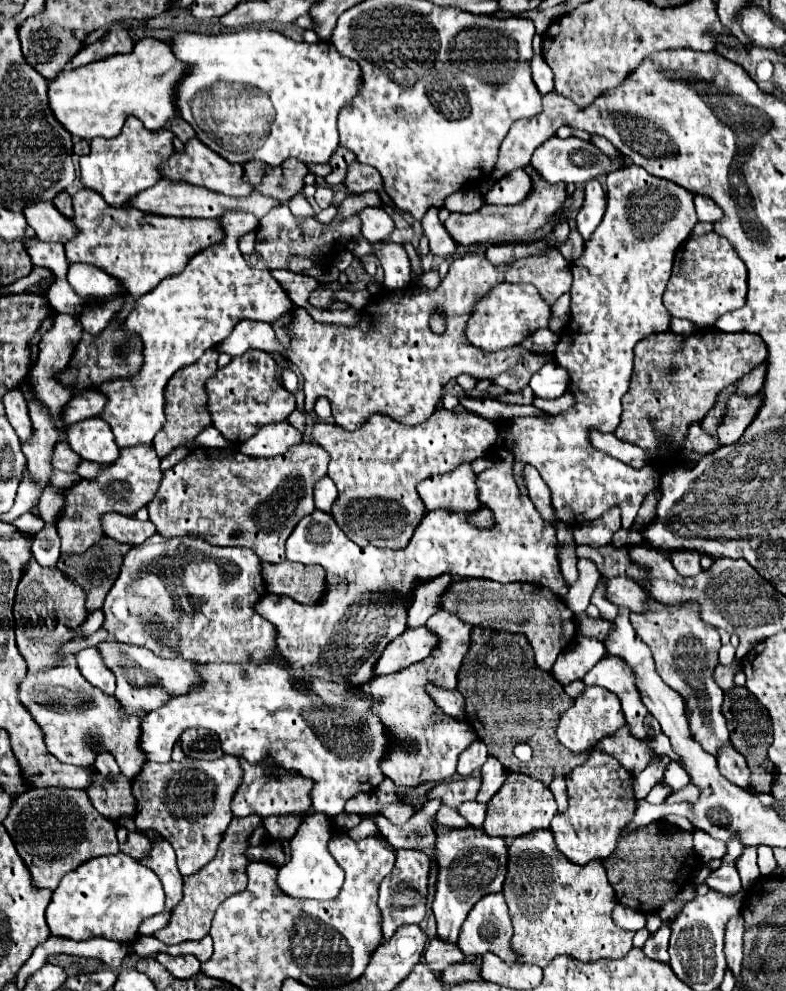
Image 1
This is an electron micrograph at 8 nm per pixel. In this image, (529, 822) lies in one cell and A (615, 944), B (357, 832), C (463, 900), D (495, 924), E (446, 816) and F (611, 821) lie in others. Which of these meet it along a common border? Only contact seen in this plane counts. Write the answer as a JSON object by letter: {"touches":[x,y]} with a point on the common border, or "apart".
{"A":{"touches":[528,833]},"B":"apart","C":{"touches":[494,836]},"D":"apart","E":"apart","F":{"touches":[551,819]}}

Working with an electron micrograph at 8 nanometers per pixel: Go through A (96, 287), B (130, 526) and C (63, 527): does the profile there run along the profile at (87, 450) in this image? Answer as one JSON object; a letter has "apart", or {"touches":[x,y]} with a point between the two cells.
{"A":"apart","B":"apart","C":{"touches":[113,461]}}

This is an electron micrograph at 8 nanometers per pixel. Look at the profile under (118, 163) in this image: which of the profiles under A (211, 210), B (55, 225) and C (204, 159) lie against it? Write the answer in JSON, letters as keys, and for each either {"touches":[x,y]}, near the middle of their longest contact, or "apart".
{"A":{"touches":[140,192]},"B":"apart","C":{"touches":[163,162]}}

